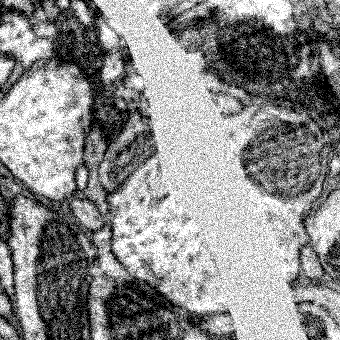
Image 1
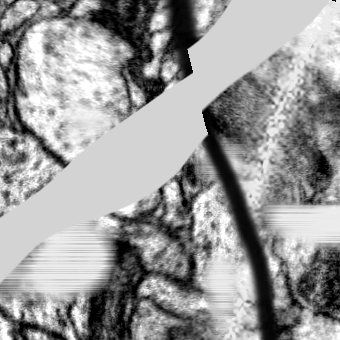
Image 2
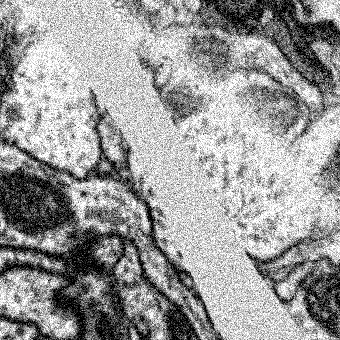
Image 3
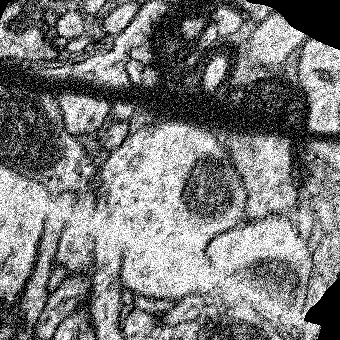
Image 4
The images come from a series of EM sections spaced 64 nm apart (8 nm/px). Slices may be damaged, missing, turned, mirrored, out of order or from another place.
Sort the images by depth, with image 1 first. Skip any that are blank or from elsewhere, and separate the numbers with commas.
1, 2, 3, 4

